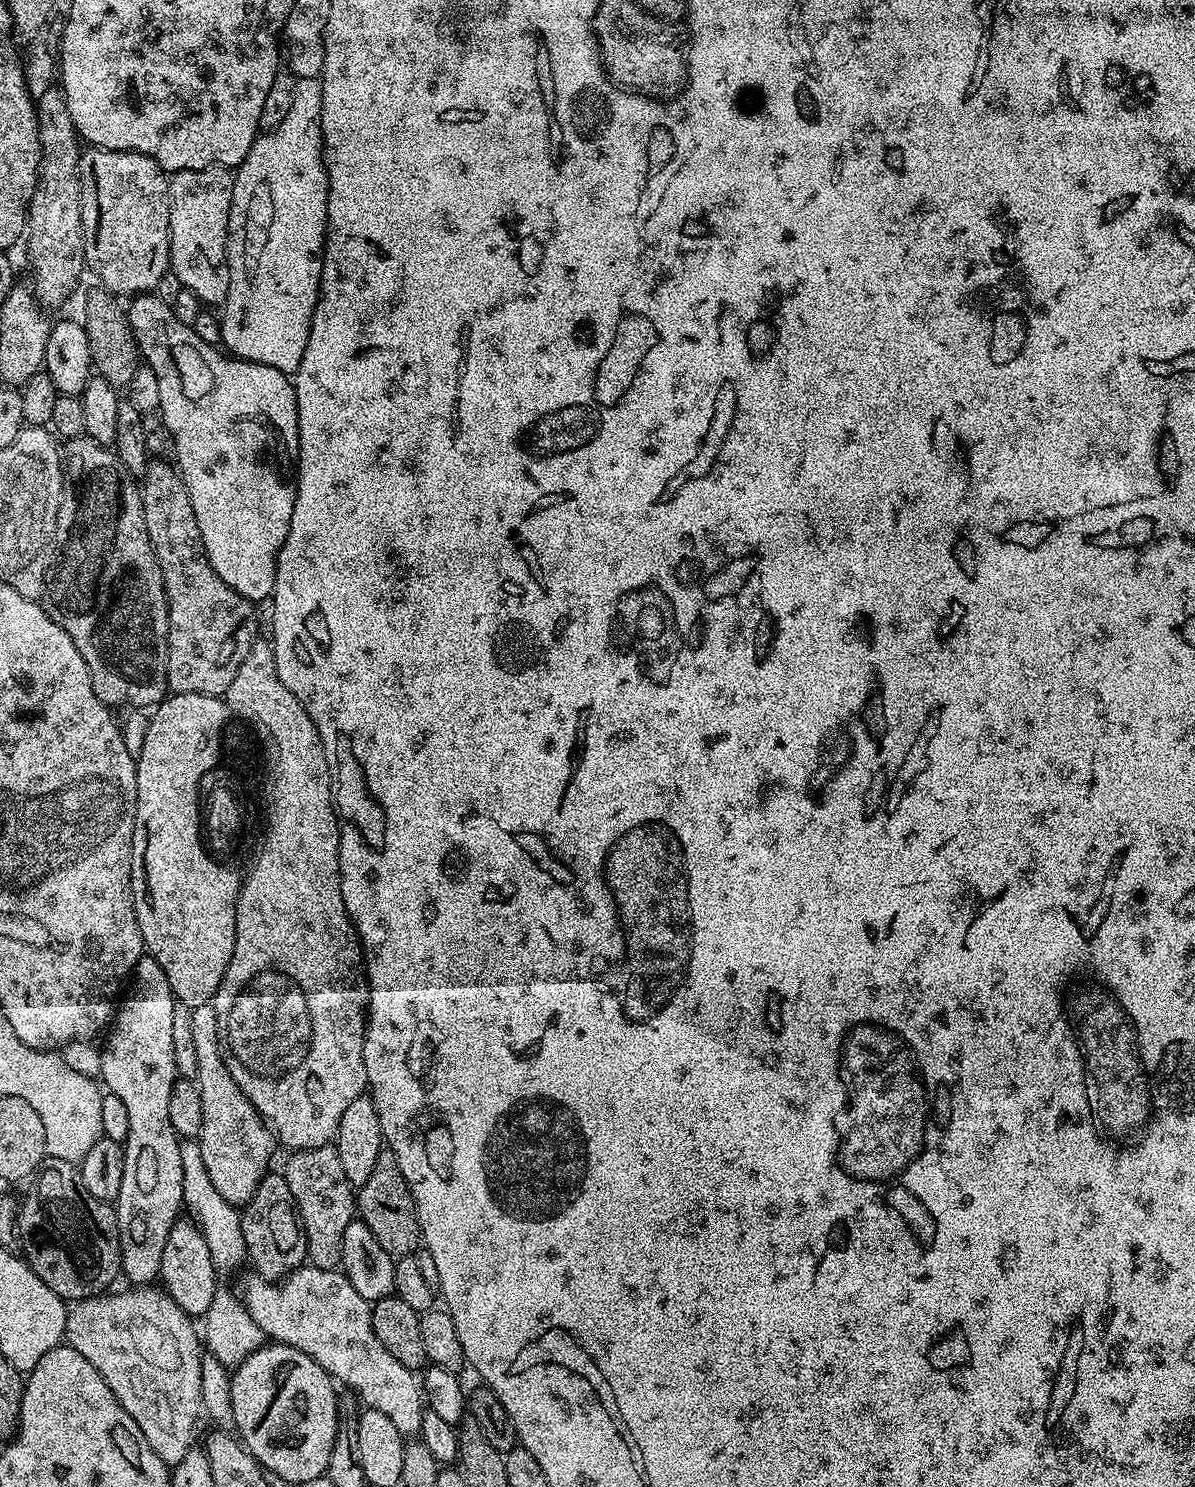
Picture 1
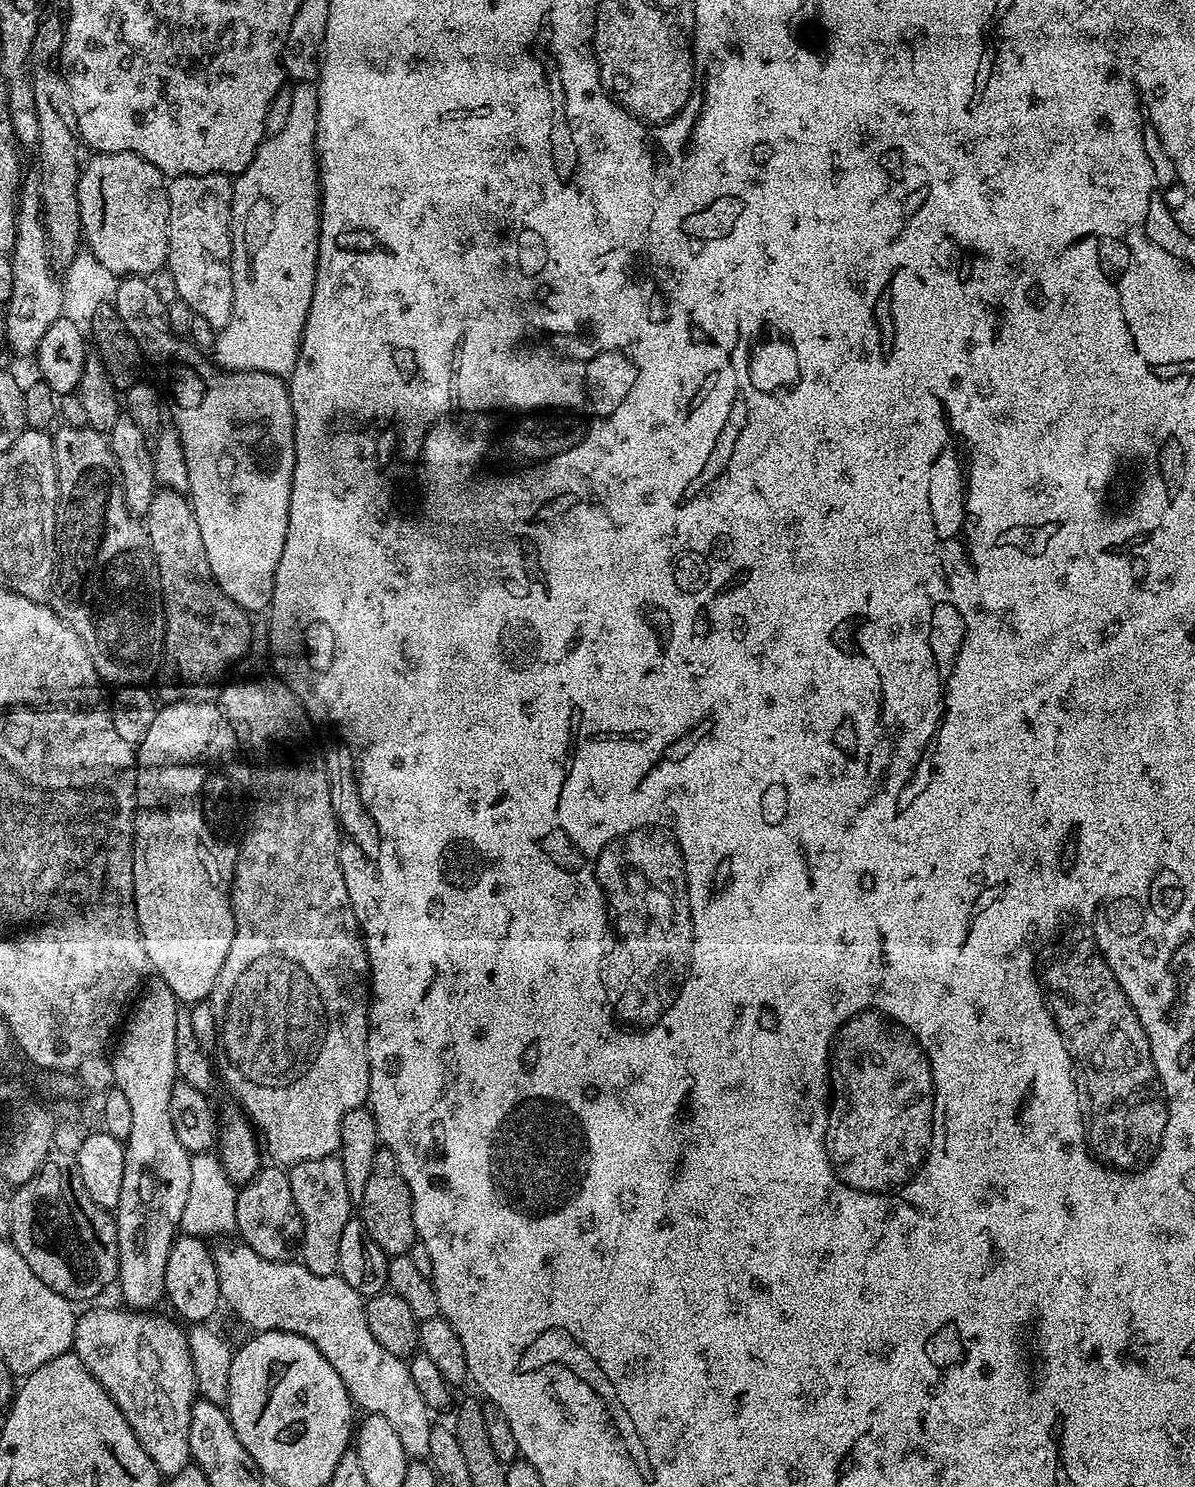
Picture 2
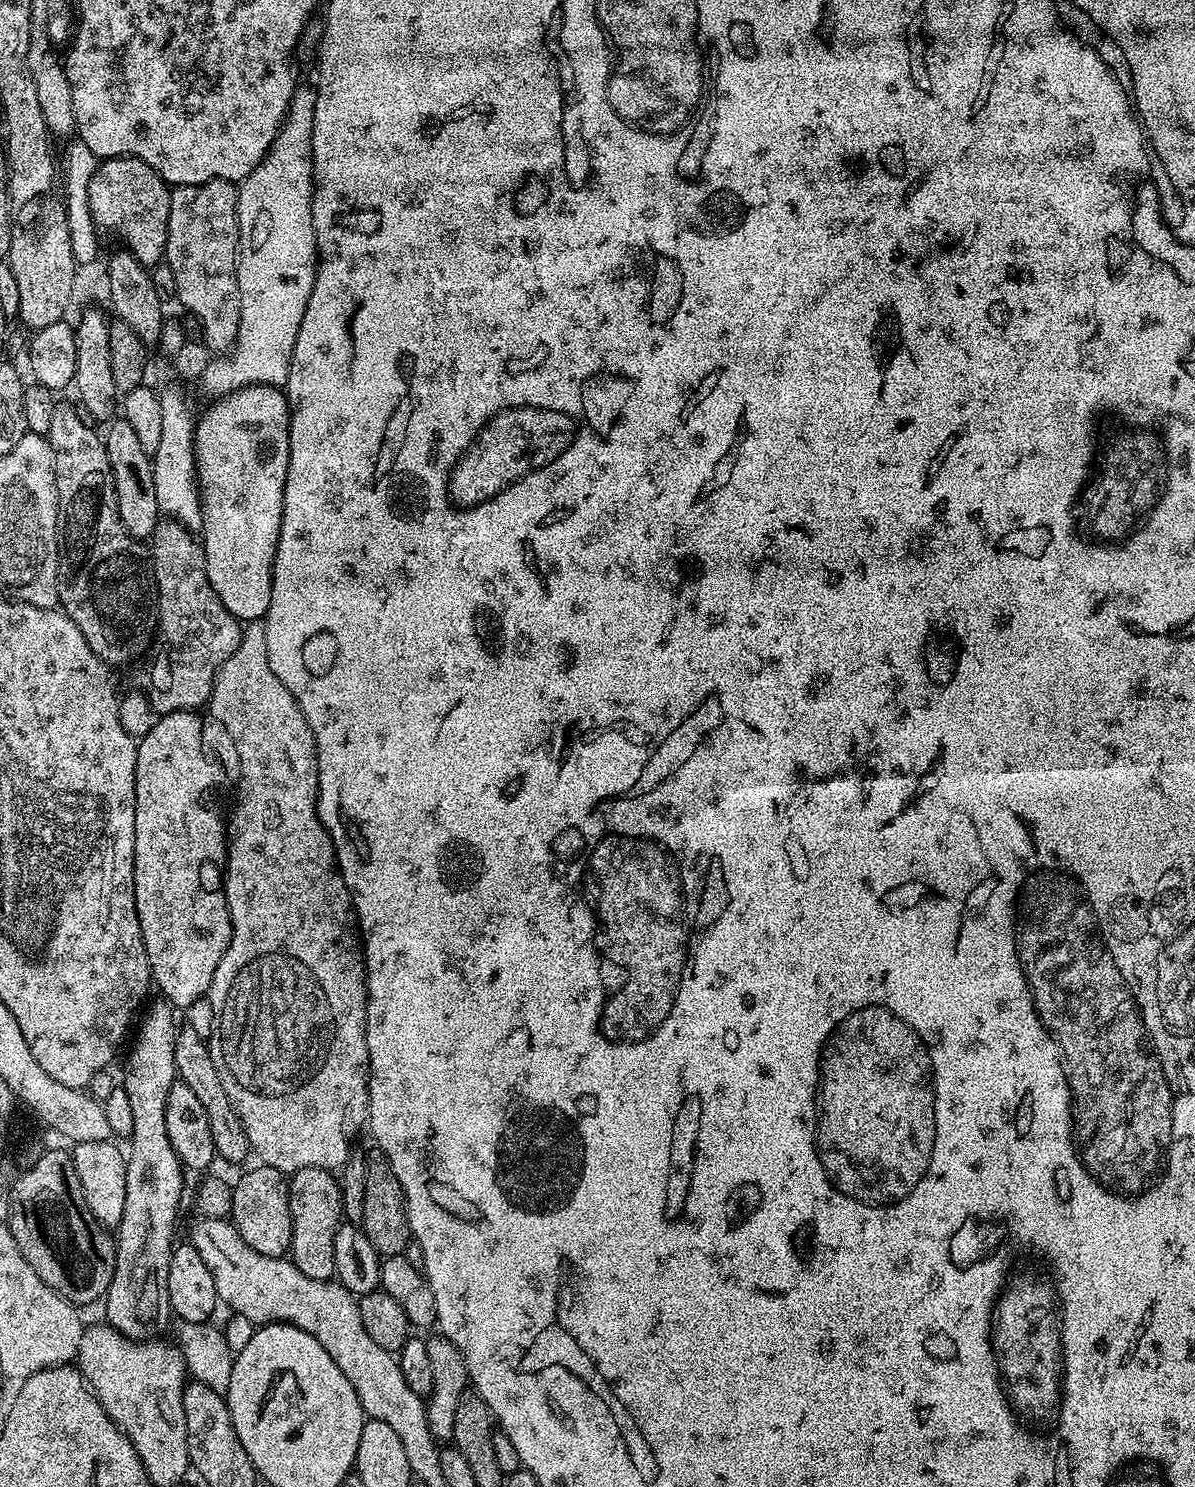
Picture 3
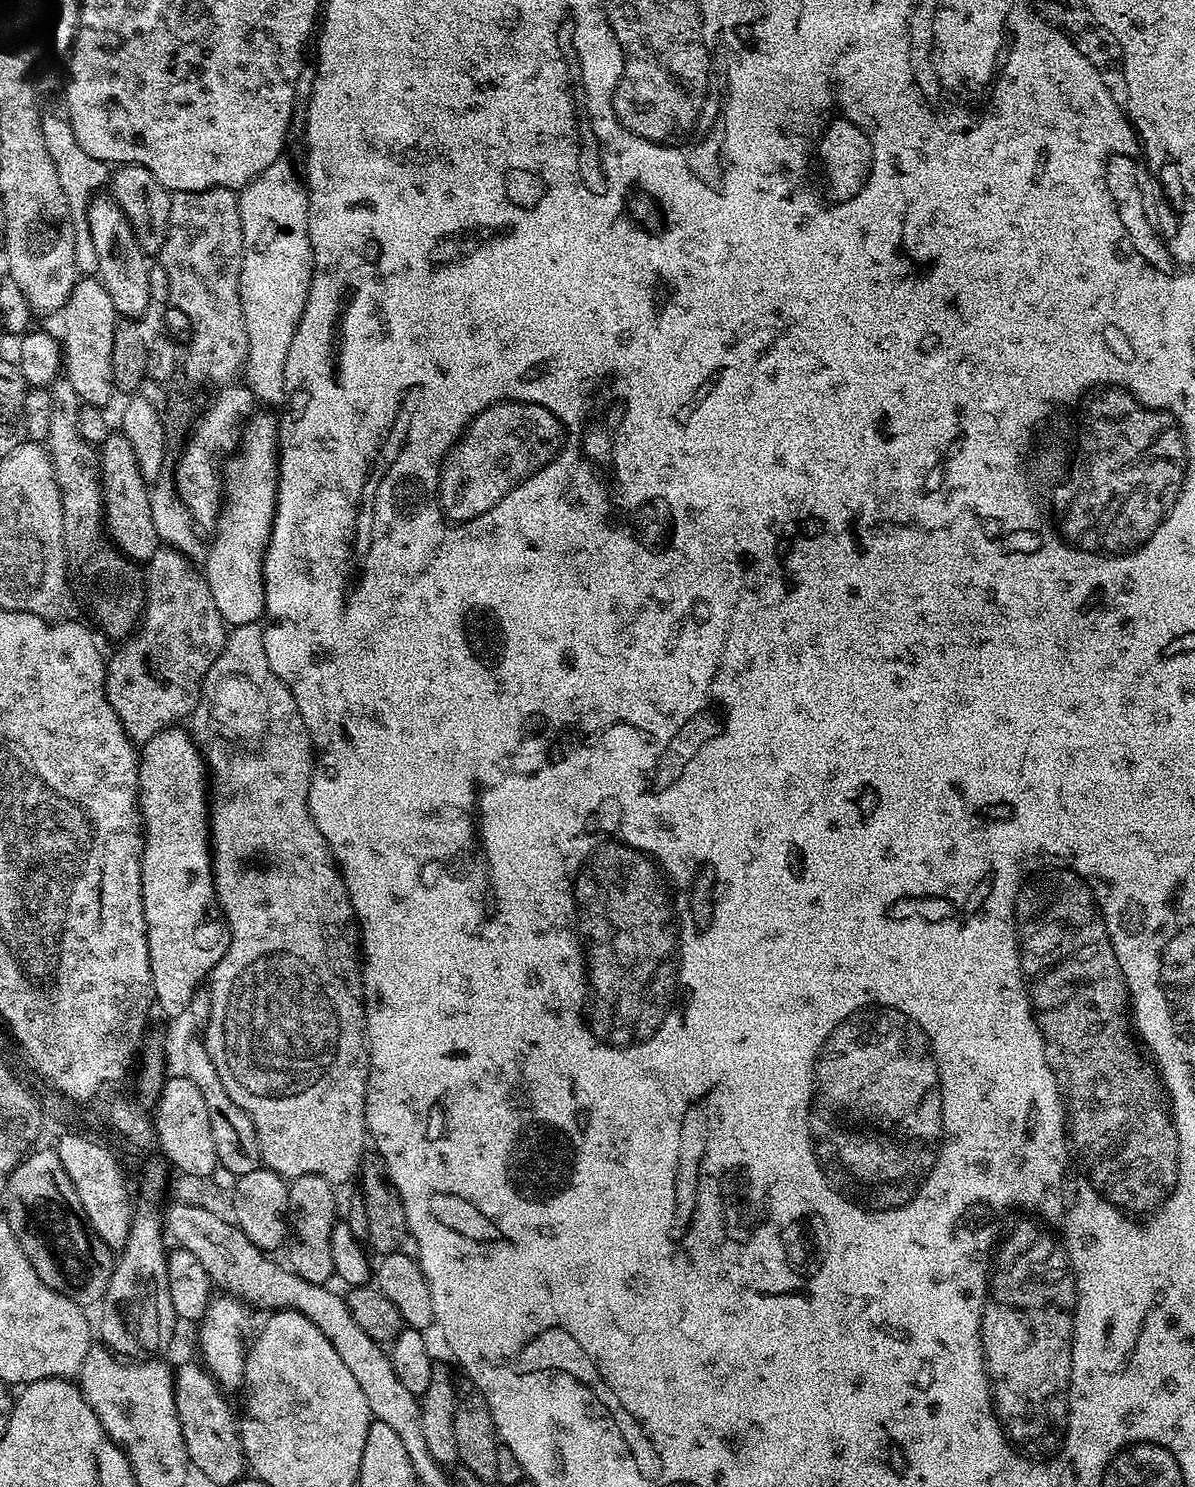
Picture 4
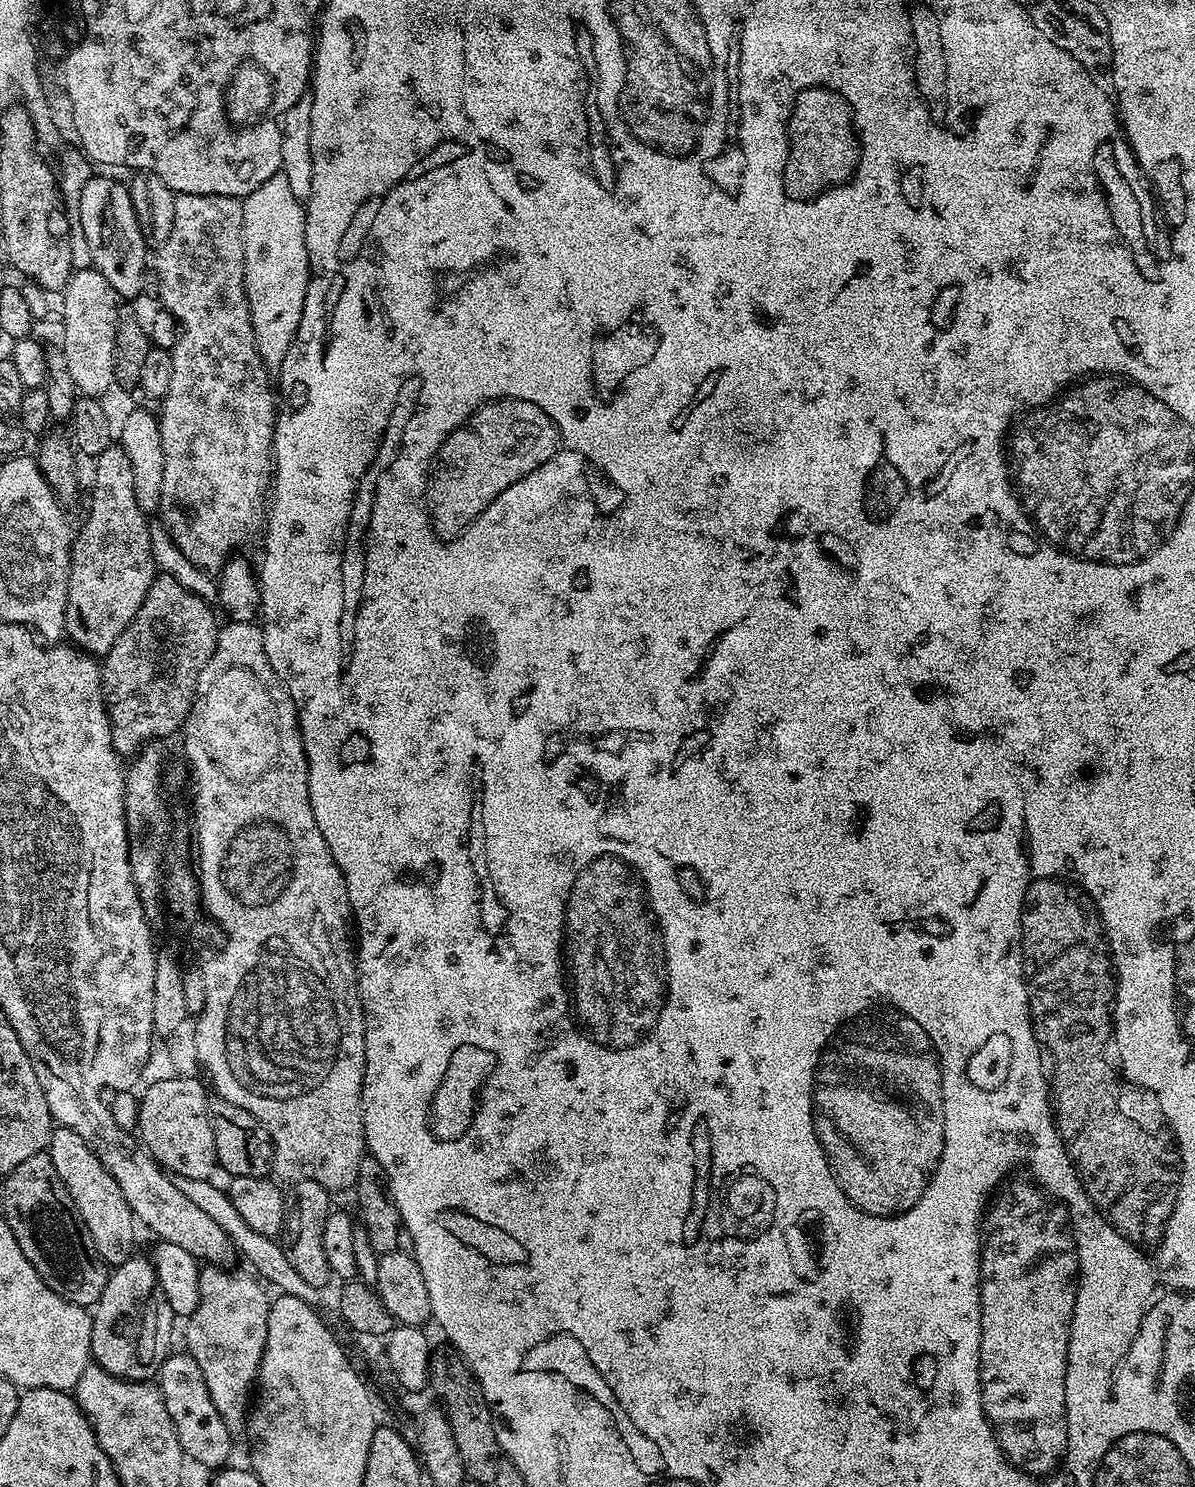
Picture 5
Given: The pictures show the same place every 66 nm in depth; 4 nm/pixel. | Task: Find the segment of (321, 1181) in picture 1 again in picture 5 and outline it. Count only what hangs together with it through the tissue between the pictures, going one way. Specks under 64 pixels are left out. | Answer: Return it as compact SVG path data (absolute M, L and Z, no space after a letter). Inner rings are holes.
M299 1180L291 1185L286 1196L286 1215L284 1217L284 1230L282 1233L282 1245L286 1258L295 1272L305 1282L312 1286L326 1286L326 1282L333 1276L330 1270L330 1262L326 1262L326 1249L322 1246L322 1233L326 1231L326 1218L333 1211L328 1189L318 1186L318 1182Z

